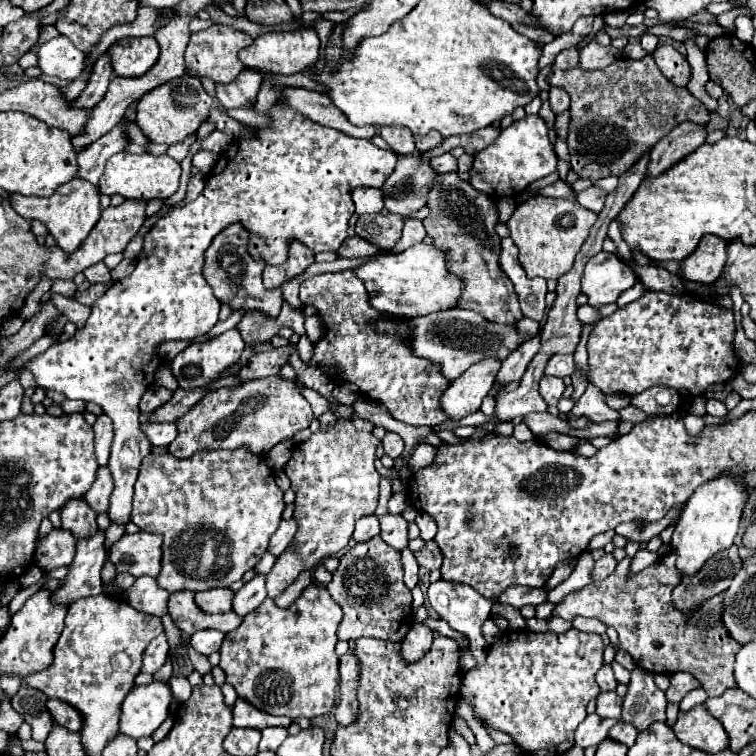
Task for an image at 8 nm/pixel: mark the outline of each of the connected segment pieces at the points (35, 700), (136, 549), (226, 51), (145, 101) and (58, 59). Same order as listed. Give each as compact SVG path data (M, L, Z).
M21 685L19 693L11 699L11 705L13 709L23 715L25 721L31 723L33 727L33 739L35 741L45 741L47 735L51 733L53 729L53 719L45 707L45 701L47 701L47 695L29 687L29 685Z
M139 531L133 535L123 535L111 547L111 561L117 573L131 573L133 577L149 575L157 577L161 571L161 535Z
M217 25L217 29L211 27L211 29L205 29L203 33L191 35L191 41L189 41L187 51L185 51L185 65L189 69L195 69L201 77L213 79L215 83L229 83L243 69L243 63L239 61L237 53L243 47L249 47L251 43L253 43L253 37L251 35L247 35L247 33L243 33L243 31L235 29L235 27Z
M183 75L183 77L177 77L177 81L169 81L169 85L161 85L149 91L145 97L141 97L141 101L137 103L135 123L141 127L141 131L151 143L177 145L177 143L183 143L189 135L197 133L199 125L209 117L209 111L215 105L217 105L217 99L205 93L199 79Z
M55 37L37 49L39 67L45 75L75 81L83 73L93 73L87 55L81 53L67 37Z

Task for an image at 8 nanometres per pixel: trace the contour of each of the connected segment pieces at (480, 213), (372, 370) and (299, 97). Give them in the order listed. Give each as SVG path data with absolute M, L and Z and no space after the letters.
M453 171L435 177L435 183L427 195L427 207L429 215L423 219L427 235L433 239L433 245L445 253L449 273L461 277L465 285L457 307L477 311L493 323L499 321L515 325L523 313L519 309L513 283L505 277L501 265L497 265L501 237L495 233L495 225L499 223L495 201L485 193L477 193L467 181L459 179L457 171Z
M353 271L311 277L301 283L299 297L305 305L313 305L317 309L325 325L325 335L313 349L313 367L319 367L335 383L357 385L367 399L385 405L397 421L429 427L445 421L439 399L449 387L449 381L429 361L415 357L401 337L381 335L375 325L369 325L371 319L387 315L377 313L369 305L365 285Z
M291 87L291 89L283 91L279 101L283 101L283 103L287 101L293 109L303 113L311 121L325 125L325 127L333 127L349 137L371 141L377 135L377 127L371 127L371 125L357 127L357 125L349 123L349 119L333 105L333 101L329 101L329 97L325 93L317 93L317 91L301 89L301 87Z

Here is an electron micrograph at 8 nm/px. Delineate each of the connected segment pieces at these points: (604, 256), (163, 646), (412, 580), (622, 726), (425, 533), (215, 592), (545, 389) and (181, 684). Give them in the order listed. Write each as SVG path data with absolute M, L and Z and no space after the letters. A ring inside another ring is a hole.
M601 251L589 259L581 287L589 299L587 303L599 309L601 305L615 303L623 291L633 287L633 271L615 255Z
M161 633L145 649L141 673L155 673L155 671L159 671L163 667L163 663L167 661L167 653L169 653L167 637L165 637L165 633Z
M407 547L401 551L401 557L403 557L403 567L405 567L405 585L409 585L409 589L413 589L419 579L417 579L417 561L413 557L413 551Z
M619 721L615 727L609 729L607 737L611 741L617 741L617 743L623 743L623 745L631 747L635 743L635 739L637 739L637 729L633 729L633 725L627 725L627 723Z
M419 513L417 519L415 519L415 523L417 523L419 529L421 529L421 535L419 535L419 537L421 537L423 541L429 541L429 539L435 537L437 525L435 525L435 521L433 521L427 513Z
M209 589L209 591L201 591L195 595L197 607L203 609L205 613L227 613L231 611L231 599L233 599L233 591L231 589Z
M543 377L539 383L539 393L547 405L557 405L565 391L565 383L559 377Z
M171 675L169 685L171 685L173 695L175 695L181 703L185 703L185 701L189 699L189 695L191 695L191 685L189 685L187 677L183 677L183 675Z

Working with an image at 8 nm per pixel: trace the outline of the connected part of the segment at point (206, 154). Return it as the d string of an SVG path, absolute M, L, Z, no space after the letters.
M200 150L192 157L191 164L202 174L209 175L218 159L218 155L207 150Z

